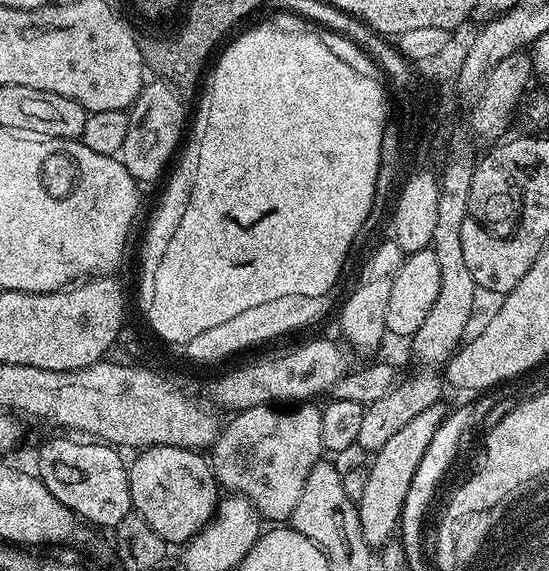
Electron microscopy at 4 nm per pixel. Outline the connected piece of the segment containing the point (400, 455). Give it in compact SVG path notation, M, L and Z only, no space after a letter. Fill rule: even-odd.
M442 404L421 411L410 423L405 423L397 435L386 441L385 447L374 450L371 469L366 470L365 491L357 503L361 519L361 535L365 535L365 543L373 551L379 551L383 545L389 544L400 528L399 520L405 507L405 495L409 495L413 475L417 474L418 464L425 454L425 449L433 440L433 435L445 418Z

